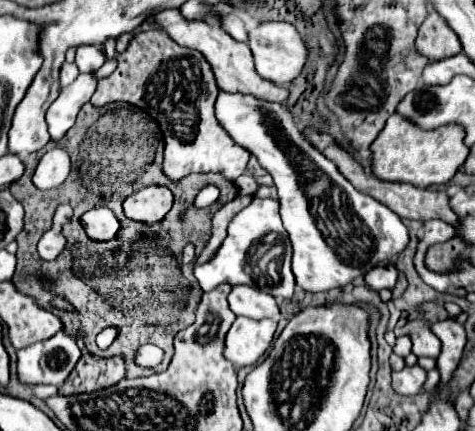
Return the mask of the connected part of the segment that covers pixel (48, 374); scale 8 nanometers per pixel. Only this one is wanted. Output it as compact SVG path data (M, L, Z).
M60 331L54 339L18 351L18 379L24 385L46 383L60 387L80 357L82 353L76 341L66 331Z

